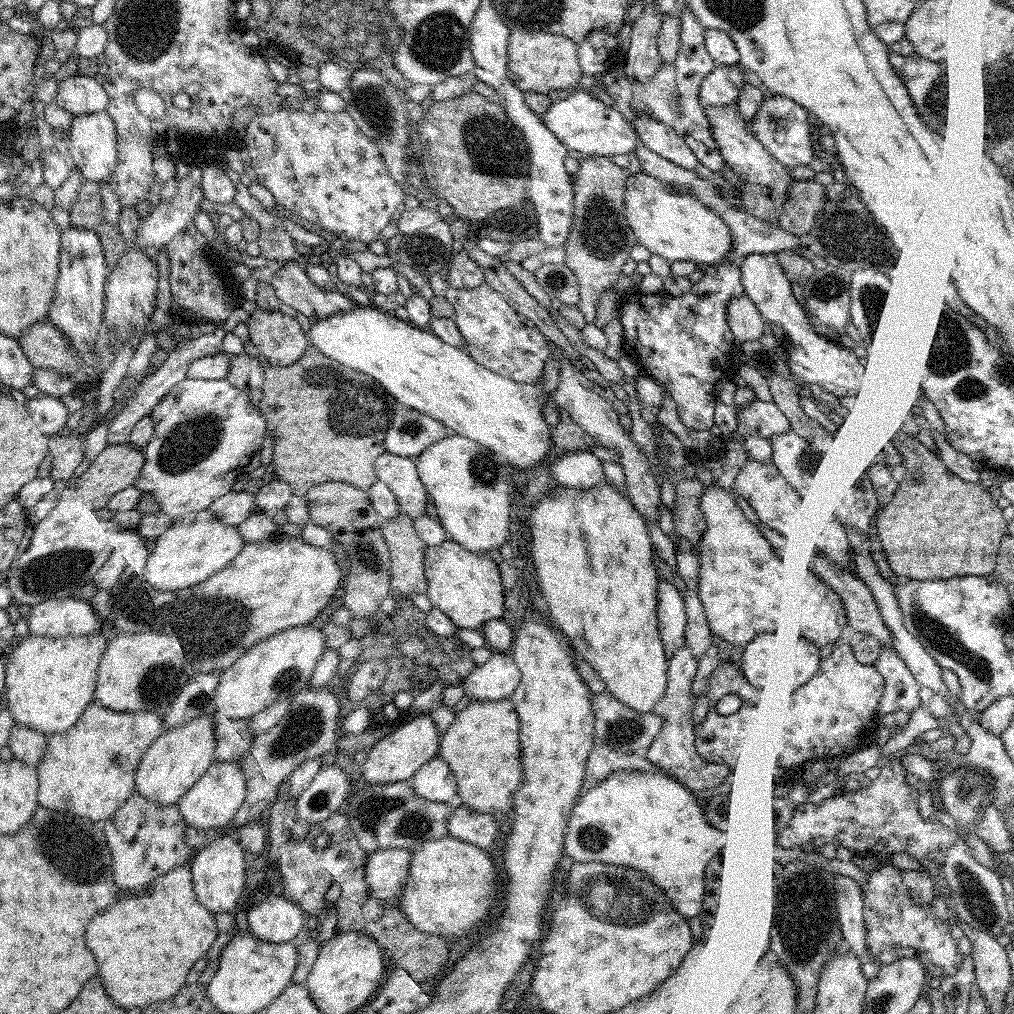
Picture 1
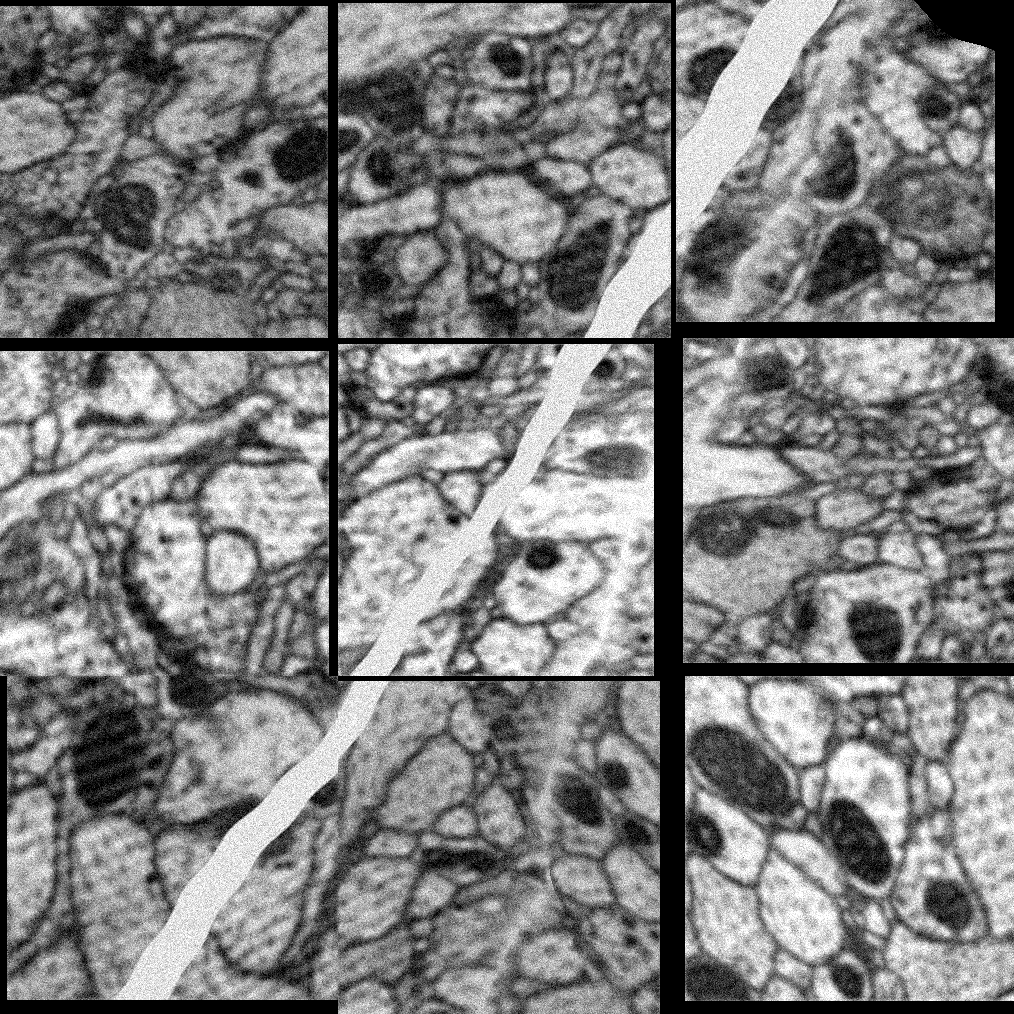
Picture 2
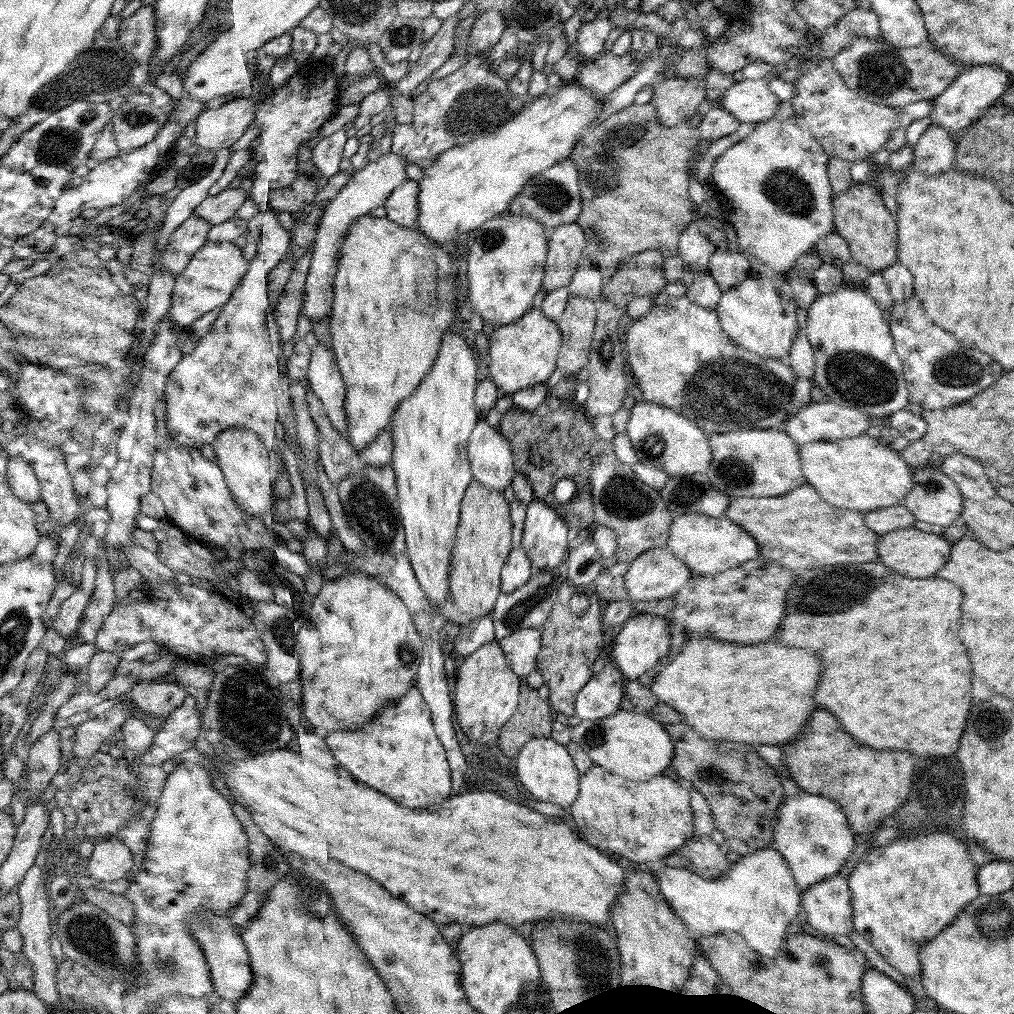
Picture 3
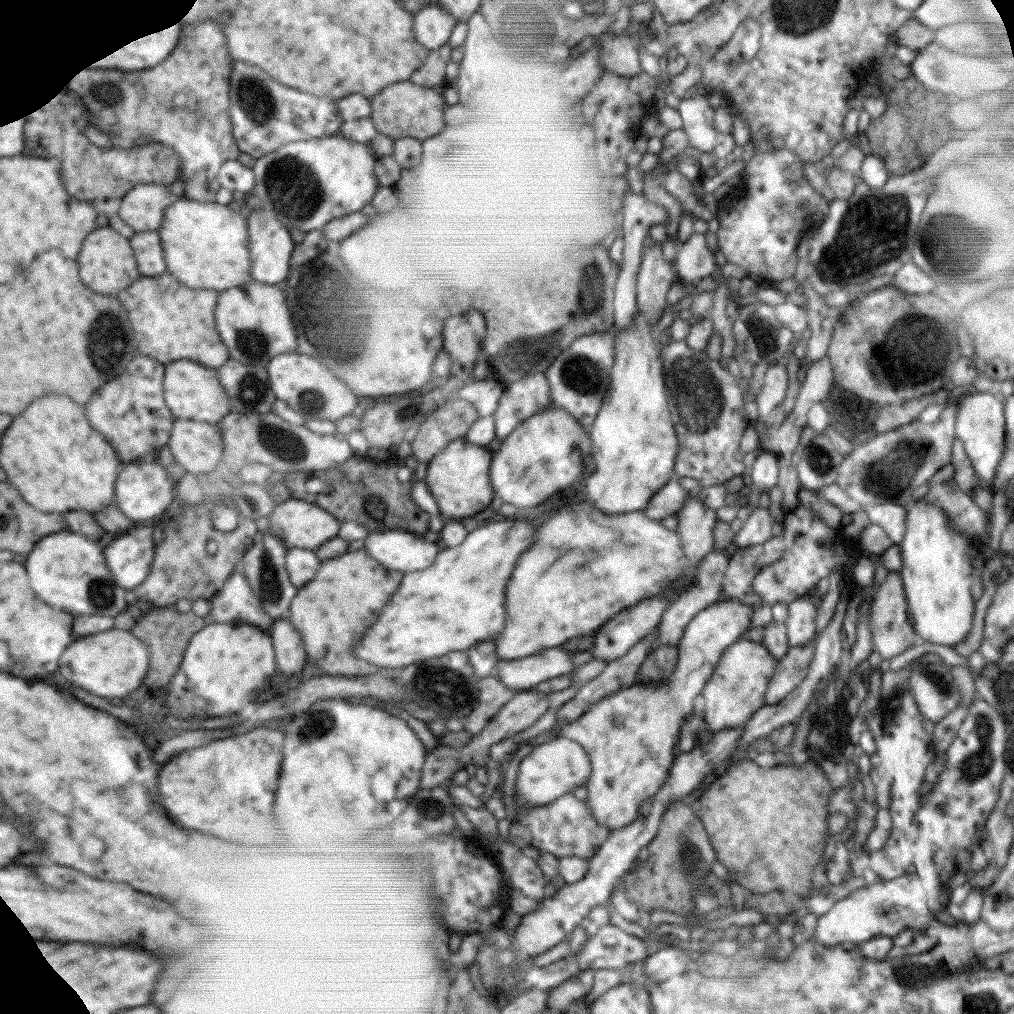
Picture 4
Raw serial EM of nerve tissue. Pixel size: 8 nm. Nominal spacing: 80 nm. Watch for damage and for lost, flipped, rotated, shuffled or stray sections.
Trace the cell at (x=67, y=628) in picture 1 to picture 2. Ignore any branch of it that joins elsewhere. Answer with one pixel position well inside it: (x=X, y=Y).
(x=811, y=858)

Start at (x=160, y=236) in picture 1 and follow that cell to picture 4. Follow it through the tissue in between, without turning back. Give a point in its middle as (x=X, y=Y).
(x=695, y=115)

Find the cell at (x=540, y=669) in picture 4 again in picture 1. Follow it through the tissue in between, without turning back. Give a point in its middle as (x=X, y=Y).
(x=669, y=605)

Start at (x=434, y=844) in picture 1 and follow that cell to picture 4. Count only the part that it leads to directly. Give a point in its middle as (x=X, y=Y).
(x=223, y=668)

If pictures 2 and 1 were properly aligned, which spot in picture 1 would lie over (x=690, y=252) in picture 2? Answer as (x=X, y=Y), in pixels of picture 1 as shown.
(x=535, y=163)

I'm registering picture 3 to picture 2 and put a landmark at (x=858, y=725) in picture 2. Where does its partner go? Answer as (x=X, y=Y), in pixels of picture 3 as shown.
(x=813, y=280)

